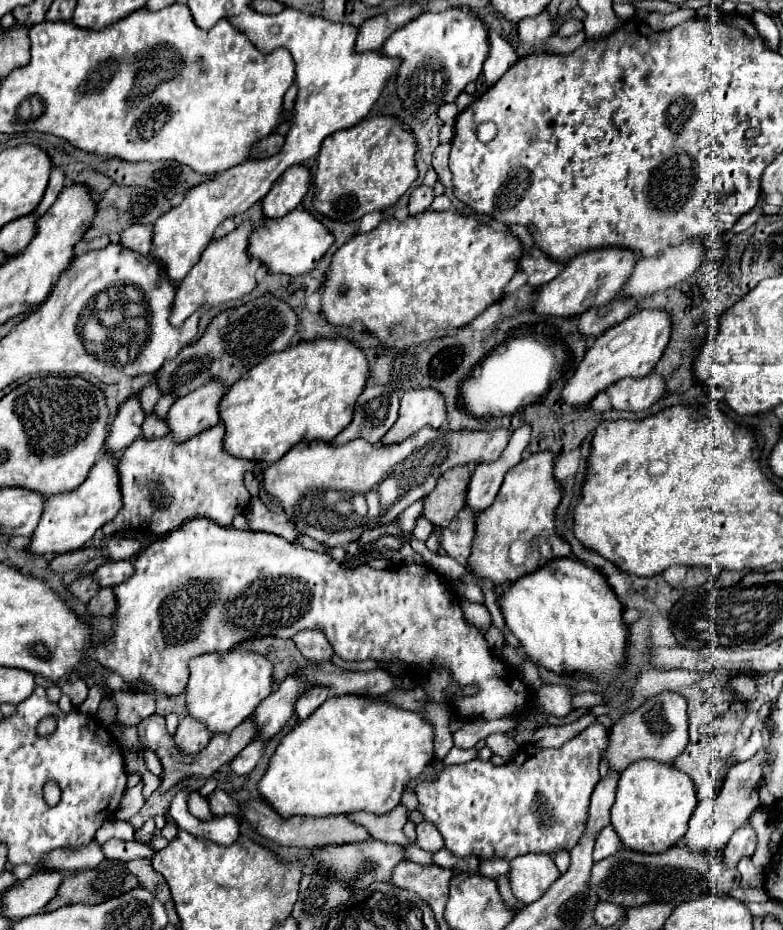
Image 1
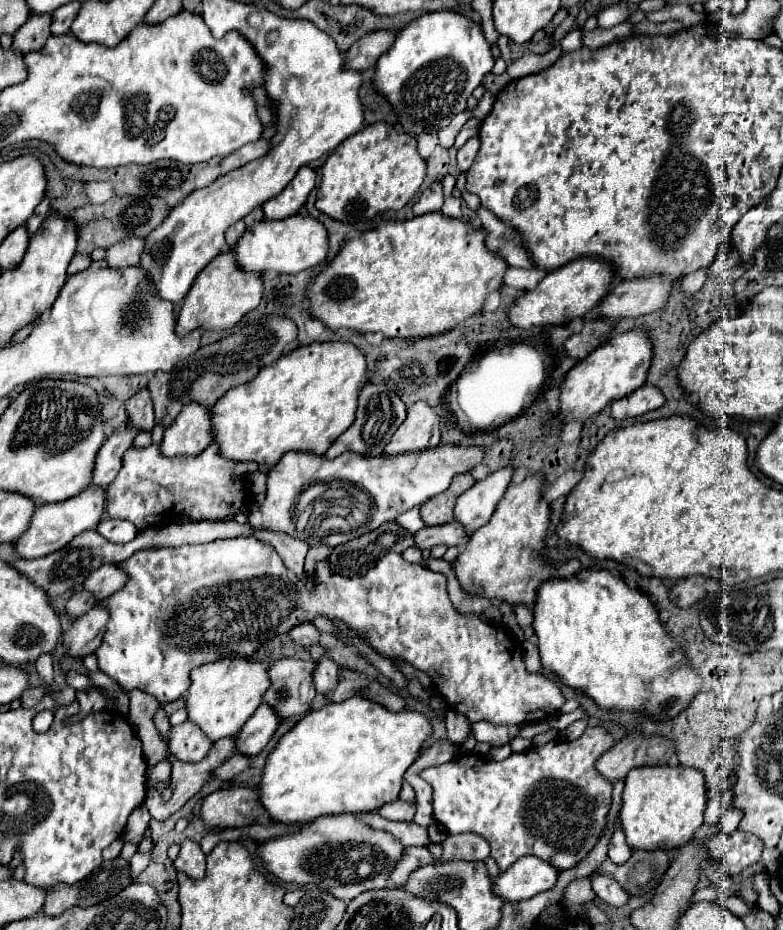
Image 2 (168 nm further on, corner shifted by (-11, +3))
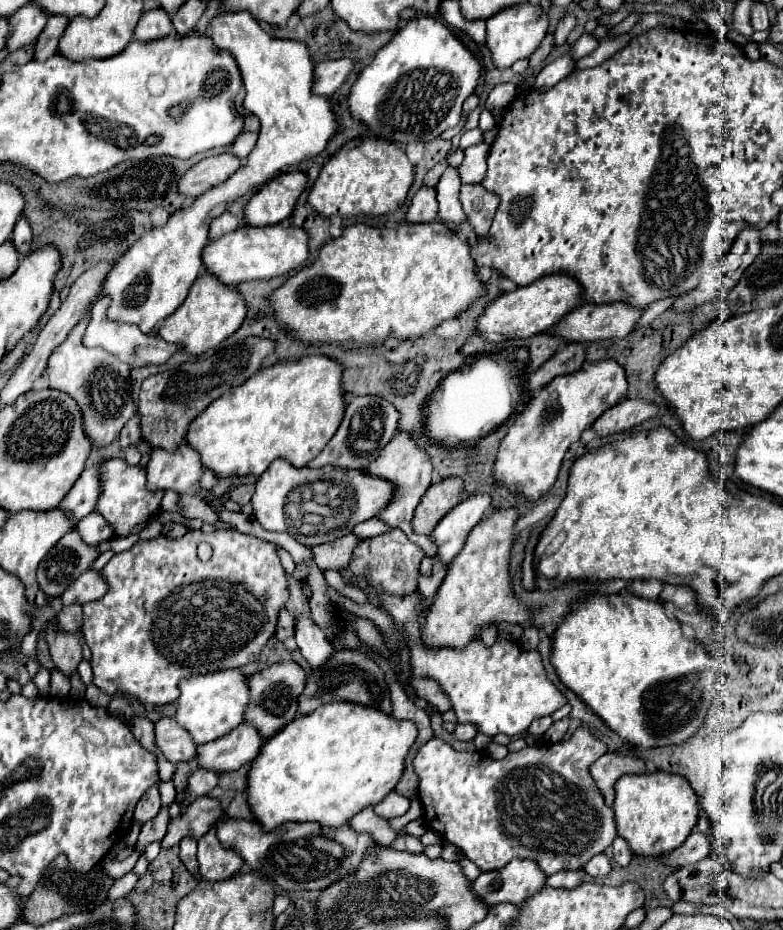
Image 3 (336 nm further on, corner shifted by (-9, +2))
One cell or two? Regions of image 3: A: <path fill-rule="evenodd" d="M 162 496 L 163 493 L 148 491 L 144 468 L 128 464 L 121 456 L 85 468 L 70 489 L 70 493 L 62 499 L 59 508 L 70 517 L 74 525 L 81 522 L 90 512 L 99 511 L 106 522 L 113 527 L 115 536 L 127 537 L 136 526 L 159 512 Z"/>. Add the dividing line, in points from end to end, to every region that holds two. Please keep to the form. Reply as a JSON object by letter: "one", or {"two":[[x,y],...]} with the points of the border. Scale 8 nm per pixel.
{"A":{"two":[[101,463],[98,470],[99,493],[94,504],[95,510]]}}

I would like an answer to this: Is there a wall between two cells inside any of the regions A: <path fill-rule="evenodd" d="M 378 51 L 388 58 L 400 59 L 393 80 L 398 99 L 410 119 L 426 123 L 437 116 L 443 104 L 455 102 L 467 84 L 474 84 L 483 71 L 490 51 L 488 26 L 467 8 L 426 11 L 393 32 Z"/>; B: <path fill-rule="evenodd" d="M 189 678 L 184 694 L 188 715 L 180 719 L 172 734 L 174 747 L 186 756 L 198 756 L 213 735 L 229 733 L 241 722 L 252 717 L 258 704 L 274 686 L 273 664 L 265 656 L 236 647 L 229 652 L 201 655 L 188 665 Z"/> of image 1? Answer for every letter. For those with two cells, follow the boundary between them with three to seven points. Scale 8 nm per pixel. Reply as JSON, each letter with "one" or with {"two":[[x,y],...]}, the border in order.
{"A":"one","B":{"two":[[188,715],[198,720],[213,734]]}}

